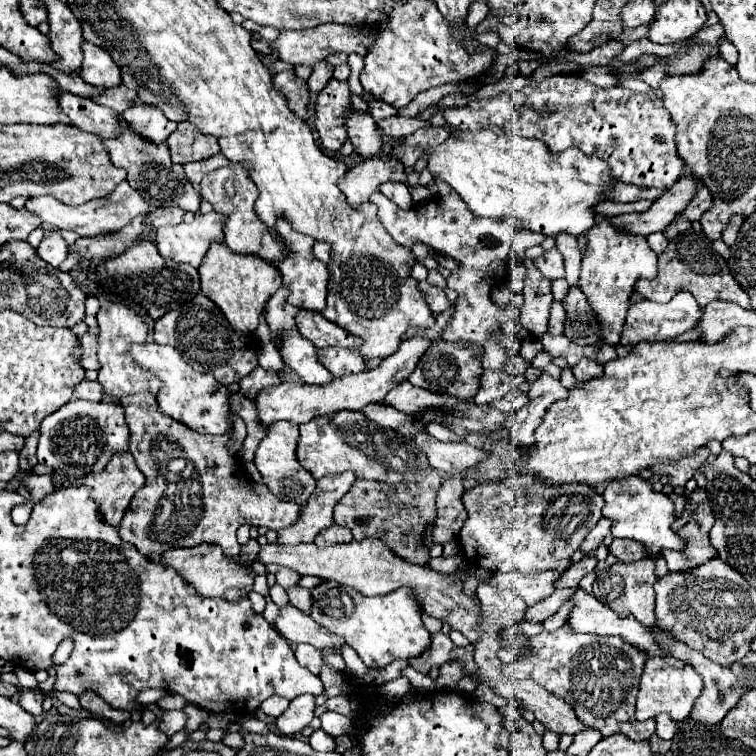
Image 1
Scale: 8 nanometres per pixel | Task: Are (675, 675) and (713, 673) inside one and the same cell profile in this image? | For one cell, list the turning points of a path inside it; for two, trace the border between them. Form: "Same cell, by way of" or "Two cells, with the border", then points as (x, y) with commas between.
Two cells, with the border (666, 654), (677, 660), (678, 664), (690, 664), (702, 677), (704, 689), (696, 702)

